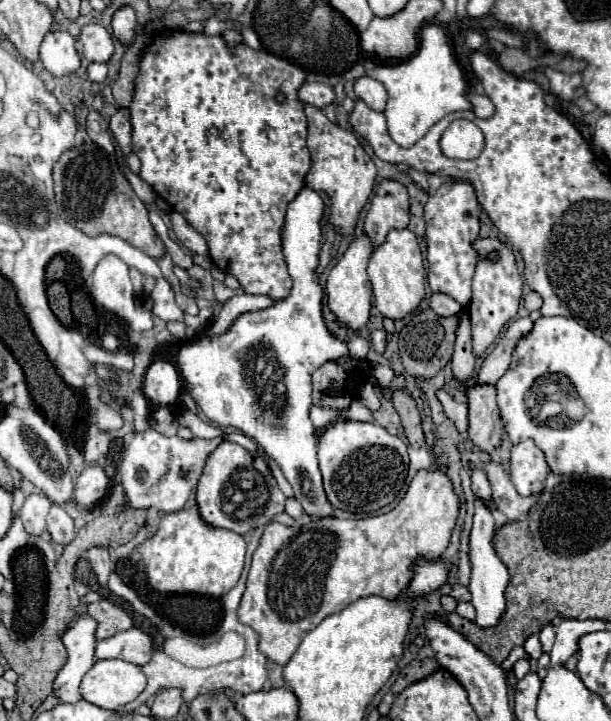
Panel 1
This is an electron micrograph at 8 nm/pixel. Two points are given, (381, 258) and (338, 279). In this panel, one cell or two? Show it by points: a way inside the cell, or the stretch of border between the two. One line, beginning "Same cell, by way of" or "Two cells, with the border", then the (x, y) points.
Two cells, with the border (374, 305), (372, 284), (367, 274), (367, 266), (370, 257), (372, 257), (372, 253), (374, 253), (375, 248)

